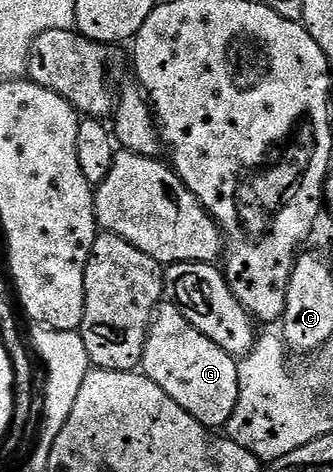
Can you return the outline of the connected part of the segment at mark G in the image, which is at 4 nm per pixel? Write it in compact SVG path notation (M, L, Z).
M161 305L152 319L148 343L144 349L143 373L162 392L166 392L186 412L194 415L203 426L227 427L240 399L240 368L237 359L227 354L188 319L179 305Z

